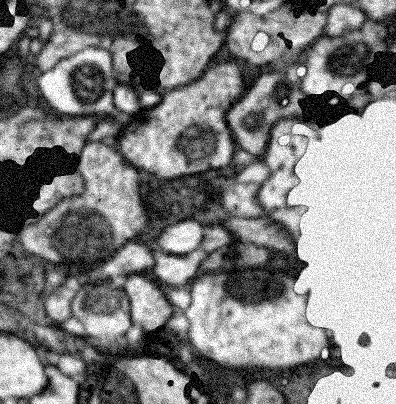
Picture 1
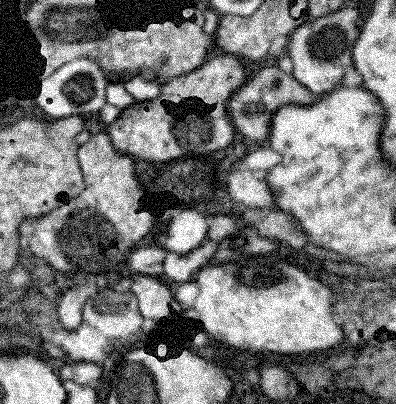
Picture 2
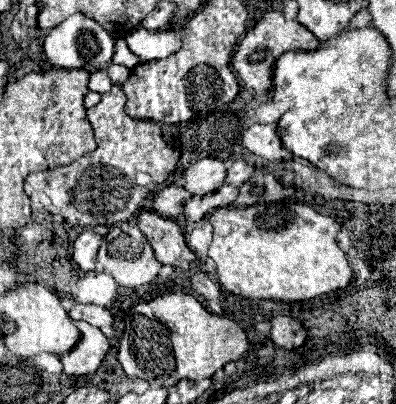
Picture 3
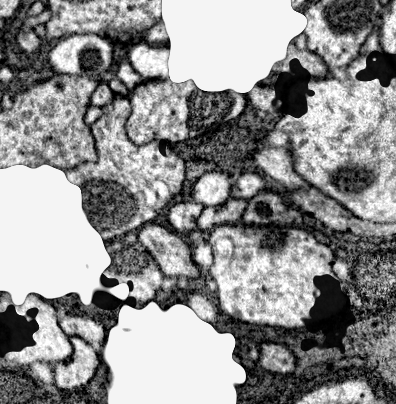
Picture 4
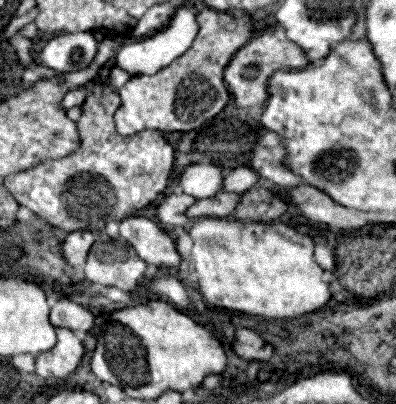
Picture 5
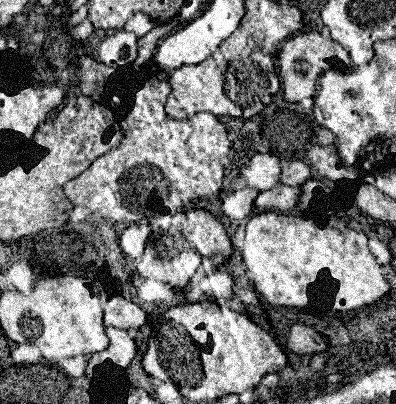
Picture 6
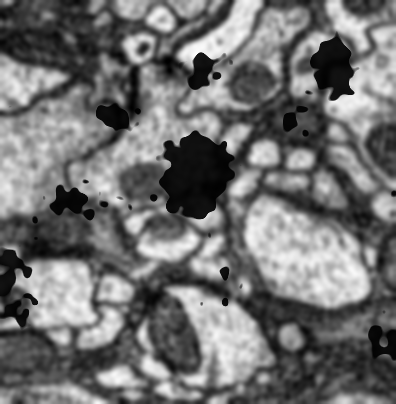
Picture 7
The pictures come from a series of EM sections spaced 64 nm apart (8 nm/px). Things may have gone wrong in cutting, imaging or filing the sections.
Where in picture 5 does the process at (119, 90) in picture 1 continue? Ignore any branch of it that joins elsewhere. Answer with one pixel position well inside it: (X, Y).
(119, 78)

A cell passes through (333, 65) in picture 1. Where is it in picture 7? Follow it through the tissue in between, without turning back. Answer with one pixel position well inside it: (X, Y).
(356, 3)

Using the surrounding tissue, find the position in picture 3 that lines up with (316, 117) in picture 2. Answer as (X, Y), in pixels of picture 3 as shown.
(317, 63)

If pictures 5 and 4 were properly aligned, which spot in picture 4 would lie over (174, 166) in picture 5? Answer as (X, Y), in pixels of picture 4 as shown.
(188, 174)

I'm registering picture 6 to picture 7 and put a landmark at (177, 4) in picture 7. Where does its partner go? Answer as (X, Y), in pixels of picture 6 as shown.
(150, 5)

